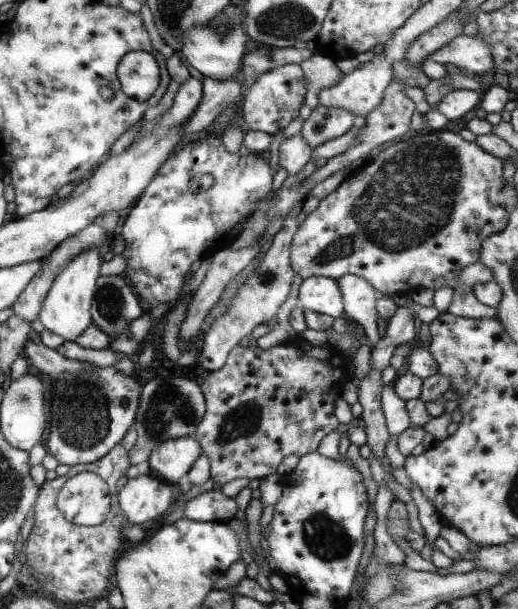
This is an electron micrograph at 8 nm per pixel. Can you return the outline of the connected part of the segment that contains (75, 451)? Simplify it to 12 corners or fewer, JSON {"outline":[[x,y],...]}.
{"outline":[[83,363],[45,402],[58,464],[105,456],[133,424],[142,380]]}

